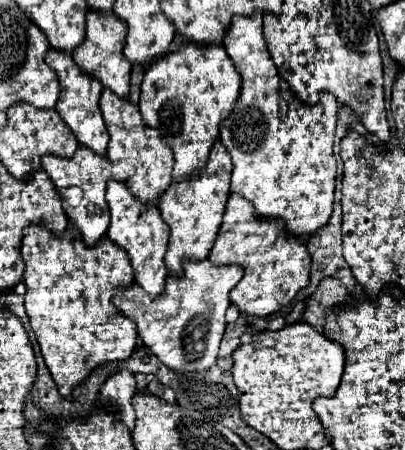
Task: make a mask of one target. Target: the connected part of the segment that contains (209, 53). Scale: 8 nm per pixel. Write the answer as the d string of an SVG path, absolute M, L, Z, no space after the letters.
M182 44L178 50L158 58L142 80L142 94L140 94L140 112L144 122L150 128L160 130L160 138L174 150L174 178L190 176L194 170L200 170L202 164L208 160L208 152L218 140L220 134L220 122L230 116L236 98L240 92L240 76L234 68L234 62L230 60L228 52L224 50L224 44Z

